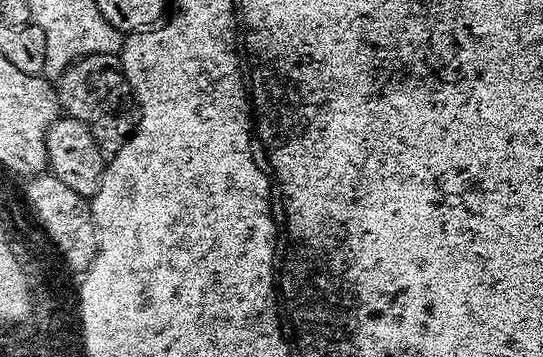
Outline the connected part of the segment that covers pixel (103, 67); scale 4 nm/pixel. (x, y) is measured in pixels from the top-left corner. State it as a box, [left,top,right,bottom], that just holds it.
[55,53,138,135]

